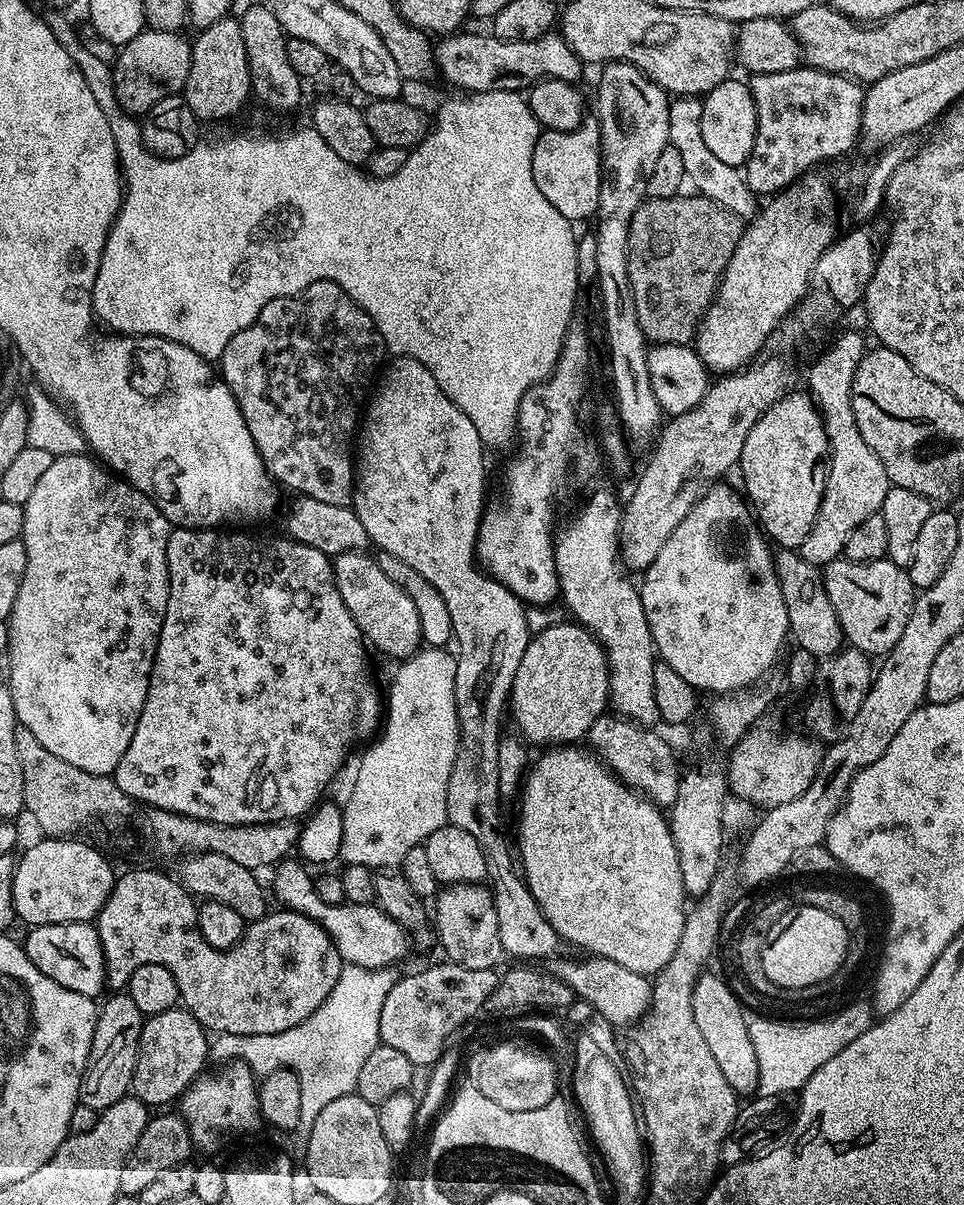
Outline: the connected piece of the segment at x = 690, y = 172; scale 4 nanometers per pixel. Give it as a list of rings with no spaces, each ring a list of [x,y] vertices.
[[[677,97],[670,105],[670,138],[669,145],[682,154],[682,164],[686,169],[685,179],[695,187],[699,195],[710,198],[728,210],[738,214],[741,220],[747,222],[756,216],[760,209],[757,193],[752,192],[744,180],[743,173],[726,162],[719,161],[702,139],[702,106],[697,97]]]

